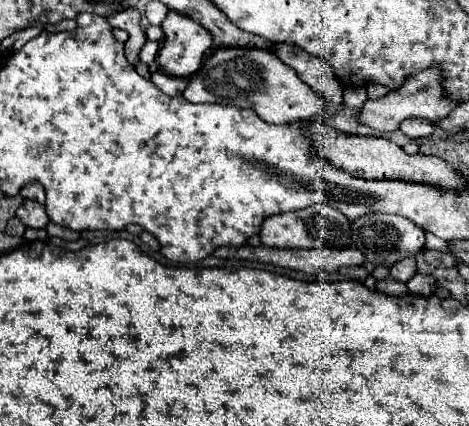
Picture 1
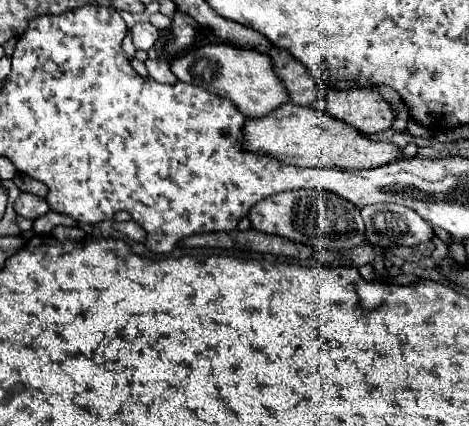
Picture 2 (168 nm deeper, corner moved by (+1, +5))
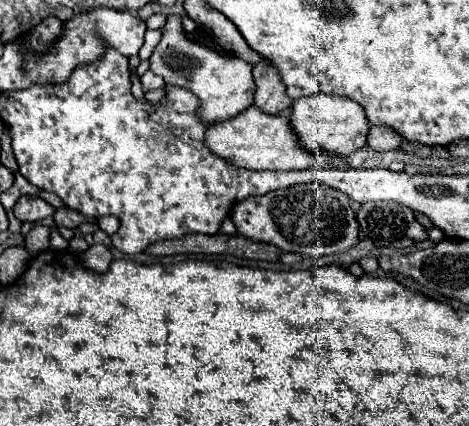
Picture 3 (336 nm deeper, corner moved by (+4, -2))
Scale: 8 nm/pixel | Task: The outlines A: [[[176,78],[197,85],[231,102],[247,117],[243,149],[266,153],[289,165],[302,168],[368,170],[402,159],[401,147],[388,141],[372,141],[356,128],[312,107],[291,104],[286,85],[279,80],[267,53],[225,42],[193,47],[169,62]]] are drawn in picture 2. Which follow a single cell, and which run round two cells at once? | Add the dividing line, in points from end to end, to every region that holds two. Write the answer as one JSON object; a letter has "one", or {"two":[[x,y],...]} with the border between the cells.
{"A":{"two":[[290,104],[282,104],[264,116],[247,118]]}}

